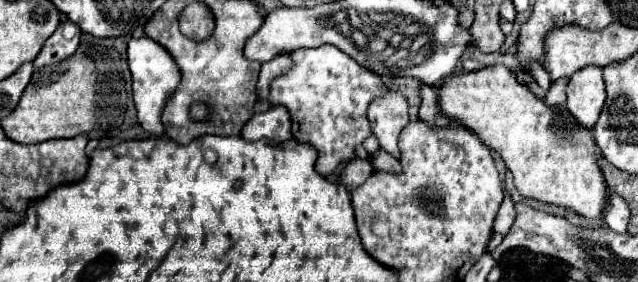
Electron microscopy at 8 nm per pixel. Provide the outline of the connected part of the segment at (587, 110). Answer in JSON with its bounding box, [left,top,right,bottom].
[567,67,605,129]

